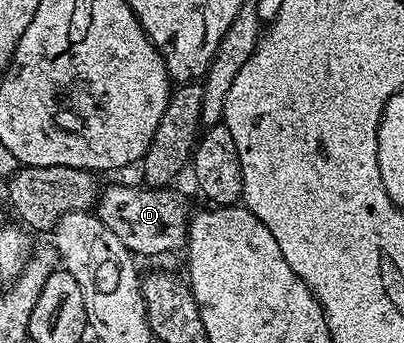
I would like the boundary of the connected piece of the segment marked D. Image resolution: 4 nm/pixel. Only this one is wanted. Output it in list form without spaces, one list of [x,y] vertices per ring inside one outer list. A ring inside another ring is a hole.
[[[114,183],[111,187],[101,188],[96,204],[96,214],[112,233],[122,242],[131,255],[166,255],[169,251],[181,252],[190,234],[192,210],[190,203],[178,191],[169,186],[129,187],[126,183]]]

